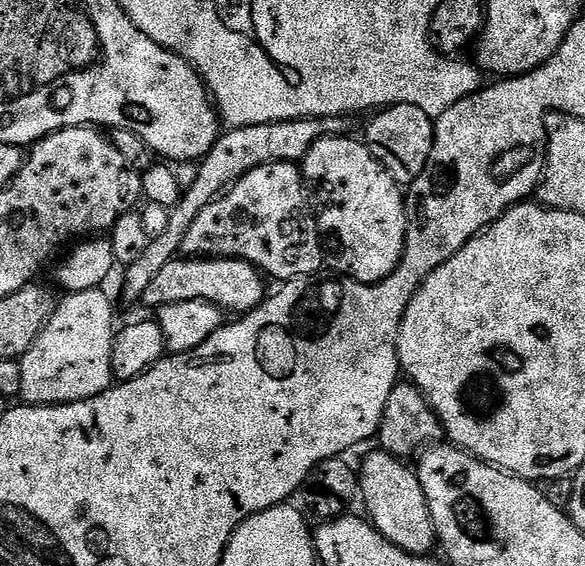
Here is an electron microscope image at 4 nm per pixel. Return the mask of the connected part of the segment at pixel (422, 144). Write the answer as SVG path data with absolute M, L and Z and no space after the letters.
M405 103L377 110L369 119L372 120L368 123L366 142L370 153L388 170L396 183L411 185L422 169L426 169L426 161L430 161L430 149L434 145L436 132L434 120L422 113L422 109Z

